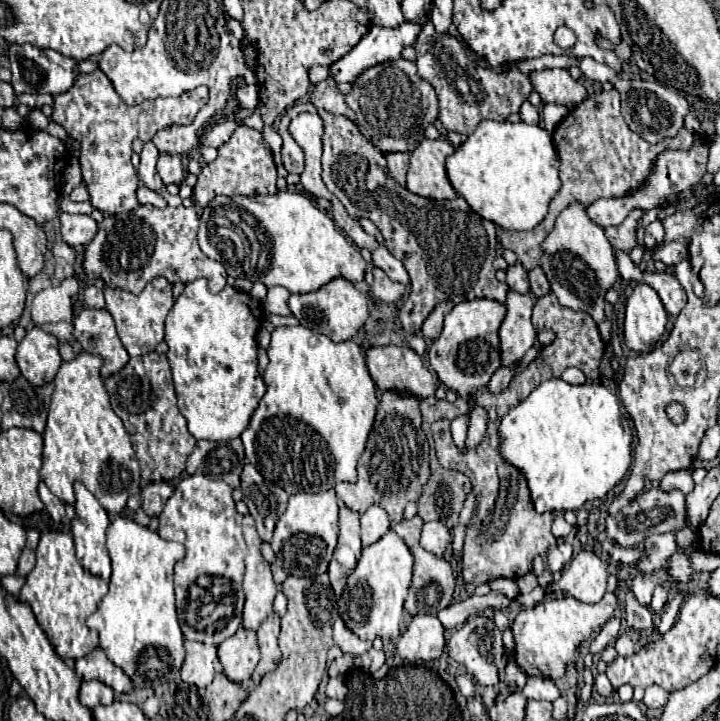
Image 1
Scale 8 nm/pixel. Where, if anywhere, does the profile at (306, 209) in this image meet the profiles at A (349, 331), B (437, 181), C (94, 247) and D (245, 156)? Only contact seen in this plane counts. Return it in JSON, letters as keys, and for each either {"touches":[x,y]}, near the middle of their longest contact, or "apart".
{"A":{"touches":[327,283]},"B":"apart","C":{"touches":[201,248]},"D":{"touches":[238,195]}}

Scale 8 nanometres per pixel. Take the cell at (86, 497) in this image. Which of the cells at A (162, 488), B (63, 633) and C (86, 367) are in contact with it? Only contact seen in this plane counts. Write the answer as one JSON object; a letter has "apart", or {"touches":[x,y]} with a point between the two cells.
{"A":"apart","B":{"touches":[79,560]},"C":{"touches":[91,493]}}

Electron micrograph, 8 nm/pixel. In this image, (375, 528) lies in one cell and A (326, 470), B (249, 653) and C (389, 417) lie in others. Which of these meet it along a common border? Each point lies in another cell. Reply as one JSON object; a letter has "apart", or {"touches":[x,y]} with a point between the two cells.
{"A":"apart","B":"apart","C":{"touches":[381,507]}}

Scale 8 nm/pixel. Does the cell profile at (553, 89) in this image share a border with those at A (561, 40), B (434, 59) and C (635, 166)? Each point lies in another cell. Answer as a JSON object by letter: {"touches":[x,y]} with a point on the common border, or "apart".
{"A":"apart","B":{"touches":[529,82]},"C":{"touches":[580,103]}}

